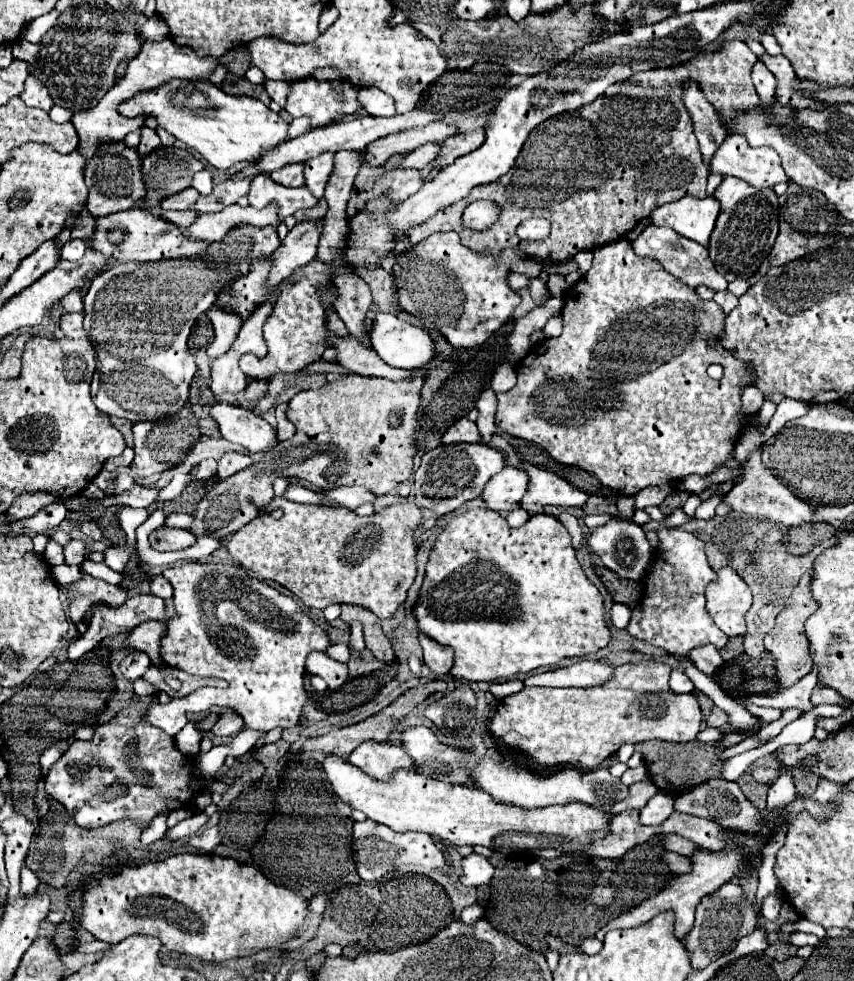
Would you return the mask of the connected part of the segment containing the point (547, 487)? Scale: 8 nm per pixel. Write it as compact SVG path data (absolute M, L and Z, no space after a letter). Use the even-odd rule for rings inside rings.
M529 464L523 470L529 474L529 490L521 500L525 508L531 508L535 512L539 512L547 504L583 508L585 502L589 500L587 492L573 488L567 480L563 480L555 472L541 470Z

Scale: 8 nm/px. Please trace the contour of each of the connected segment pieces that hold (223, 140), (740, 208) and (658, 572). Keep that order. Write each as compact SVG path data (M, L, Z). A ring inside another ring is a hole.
M171 80L157 90L137 94L119 106L123 116L155 116L159 126L175 138L183 140L189 148L195 148L211 166L227 170L239 162L257 162L265 152L277 148L287 140L289 124L251 96L225 94L211 82L197 80Z
M723 178L721 186L715 190L715 198L721 202L721 212L709 240L709 256L727 282L733 282L735 278L747 280L757 272L777 238L777 196L771 188L759 190L737 178Z
M665 528L657 534L661 540L659 550L655 552L657 560L643 582L643 600L637 608L633 608L633 618L627 626L629 634L669 652L689 652L707 642L721 650L727 644L727 636L715 626L705 608L705 586L715 580L715 572L707 564L703 552L705 544L679 528Z

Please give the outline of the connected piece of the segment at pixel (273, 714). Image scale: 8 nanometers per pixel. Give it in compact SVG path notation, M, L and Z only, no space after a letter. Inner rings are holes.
M185 562L183 566L165 568L163 576L169 580L175 592L175 616L167 622L167 634L161 640L163 660L191 674L219 676L229 682L229 688L197 688L183 698L171 700L171 704L153 704L147 716L149 724L157 724L159 728L165 728L167 734L175 736L187 724L185 712L205 712L211 706L229 706L243 716L245 728L263 732L277 726L293 728L299 722L301 708L307 702L303 679L305 661L313 650L325 652L331 646L329 634L299 608L299 602L293 596L283 594L263 580L251 578L237 566Z

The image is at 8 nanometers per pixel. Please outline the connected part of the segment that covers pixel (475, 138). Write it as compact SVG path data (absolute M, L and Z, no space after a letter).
M483 130L471 134L455 134L441 144L441 152L437 154L437 164L439 166L453 164L455 158L477 150L481 144L483 144Z

